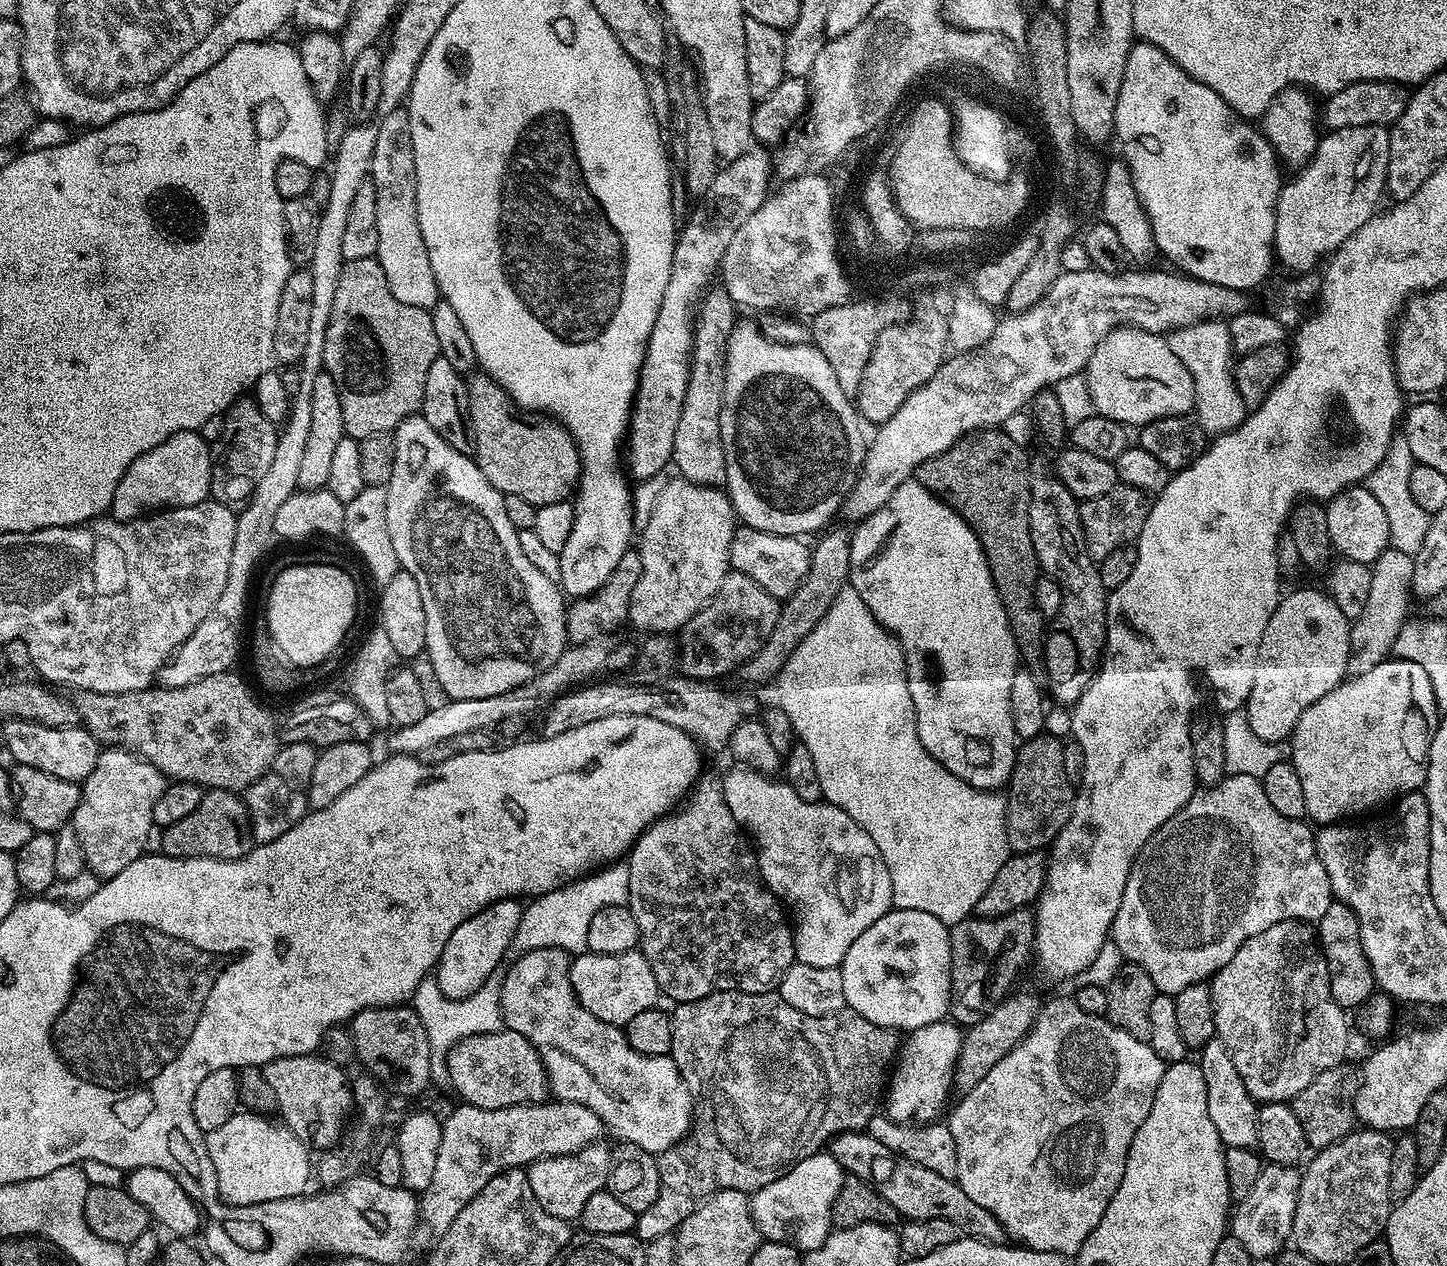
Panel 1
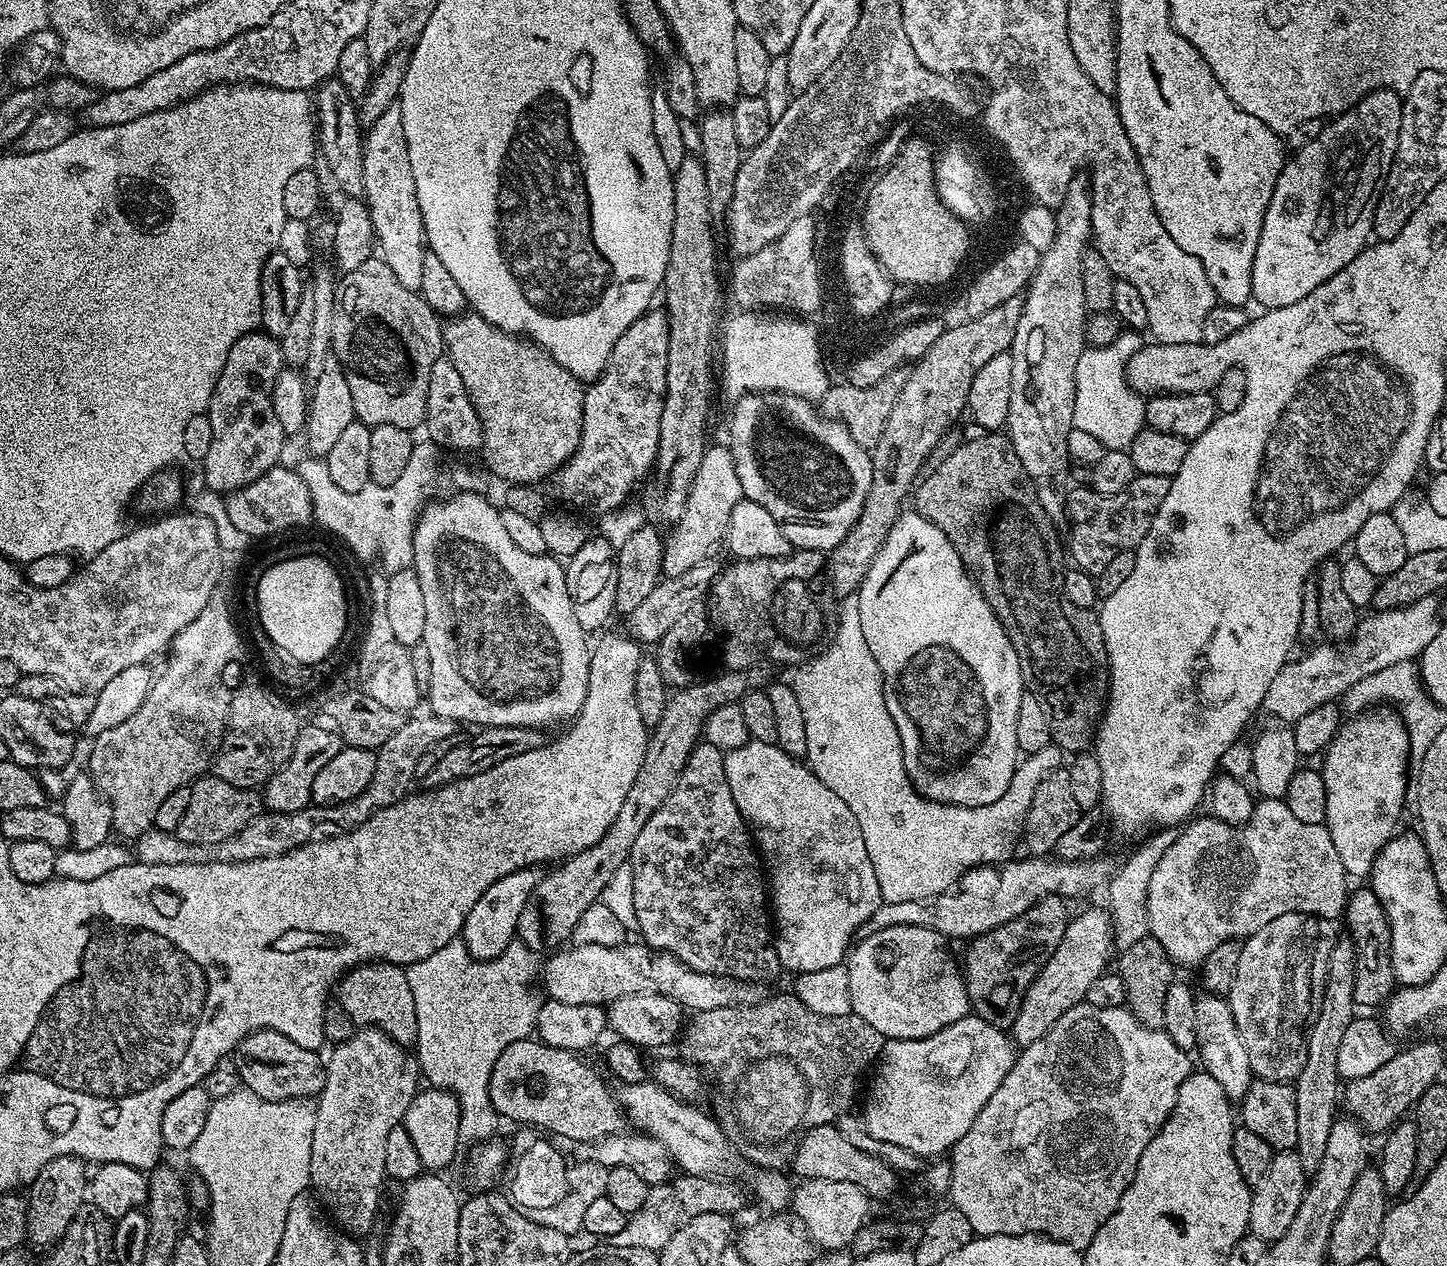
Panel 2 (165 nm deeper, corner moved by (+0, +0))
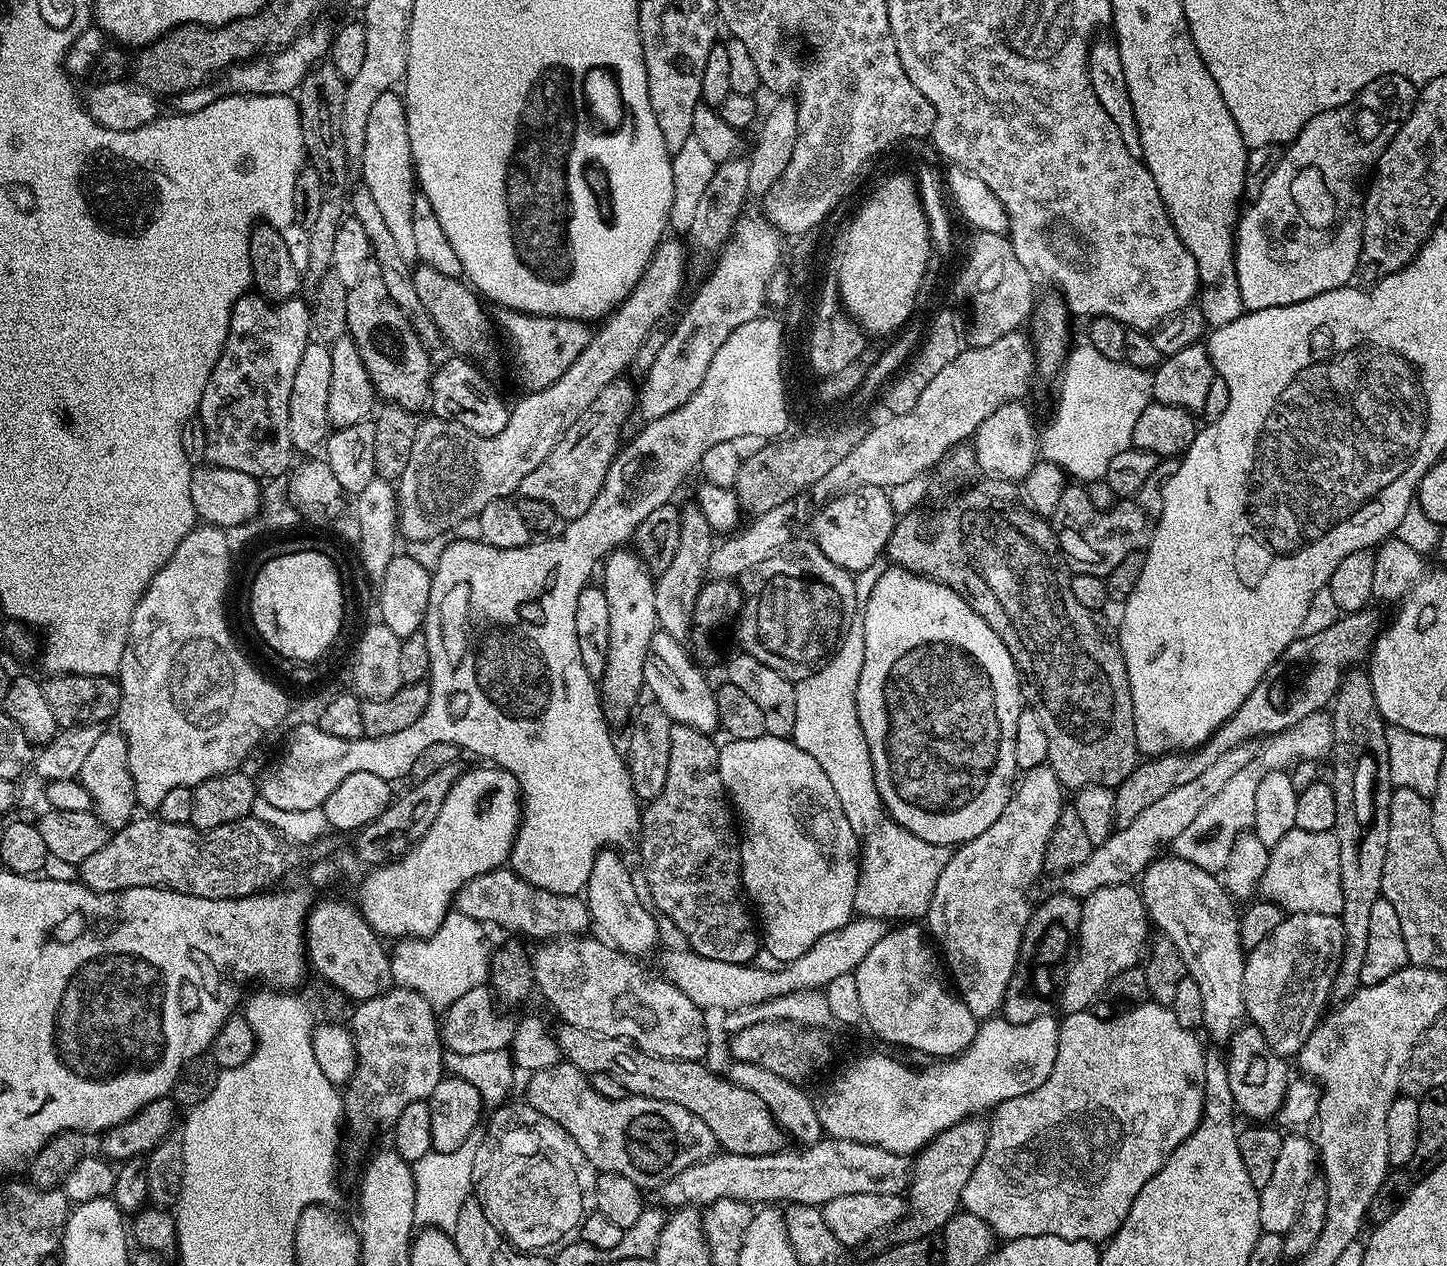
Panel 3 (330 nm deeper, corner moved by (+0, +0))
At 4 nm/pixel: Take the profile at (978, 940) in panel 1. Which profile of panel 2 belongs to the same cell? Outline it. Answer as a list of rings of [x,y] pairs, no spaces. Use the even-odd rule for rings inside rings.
[[[1045,896],[1030,906],[1026,914],[975,937],[967,945],[964,960],[962,956],[962,971],[968,1002],[975,1015],[999,1028],[1011,1029],[1032,979],[1046,966],[1050,954],[1058,950],[1062,934],[1066,934],[1070,919],[1068,904],[1065,897]]]

